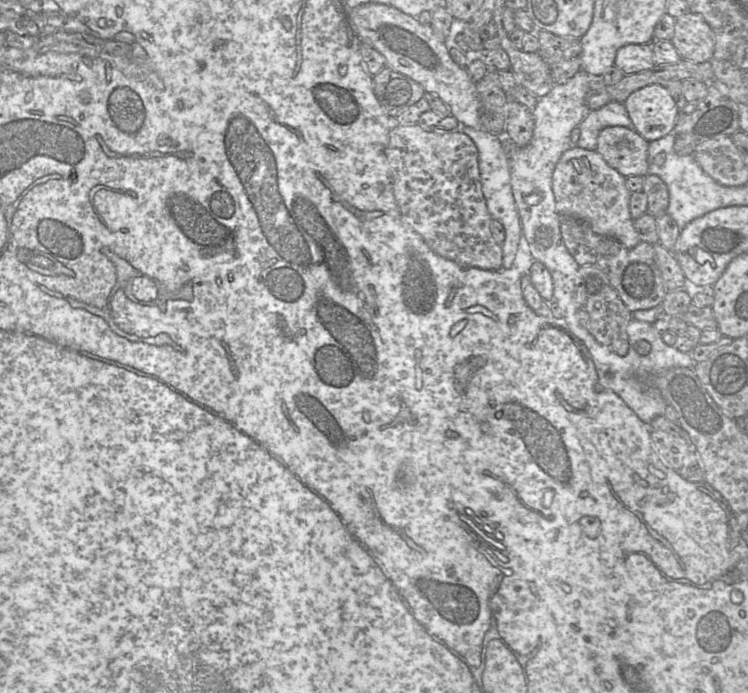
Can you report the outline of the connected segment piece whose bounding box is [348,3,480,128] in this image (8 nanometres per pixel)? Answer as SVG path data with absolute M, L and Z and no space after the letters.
M367 3L349 9L348 22L360 40L383 55L386 68L409 77L419 83L426 93L439 97L449 106L451 115L458 120L460 126L480 128L479 97L476 84L470 80L466 70L454 62L444 42L438 39L430 25L420 23L415 17L393 6L379 3Z

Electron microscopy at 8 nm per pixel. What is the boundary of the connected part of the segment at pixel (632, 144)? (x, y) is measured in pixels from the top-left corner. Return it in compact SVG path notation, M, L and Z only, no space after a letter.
M606 127L598 135L596 151L625 178L648 173L649 142L635 130Z

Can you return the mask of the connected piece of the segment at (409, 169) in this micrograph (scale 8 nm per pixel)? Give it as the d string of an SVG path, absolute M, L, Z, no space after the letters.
M418 124L397 125L389 132L384 154L399 211L433 252L459 265L496 271L503 268L502 247L492 237L492 217L482 191L478 150L469 136L458 132L426 131Z

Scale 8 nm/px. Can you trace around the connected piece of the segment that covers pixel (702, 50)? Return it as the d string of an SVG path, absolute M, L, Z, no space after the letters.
M690 11L676 18L671 43L681 59L700 64L710 61L715 49L715 35L702 15Z

